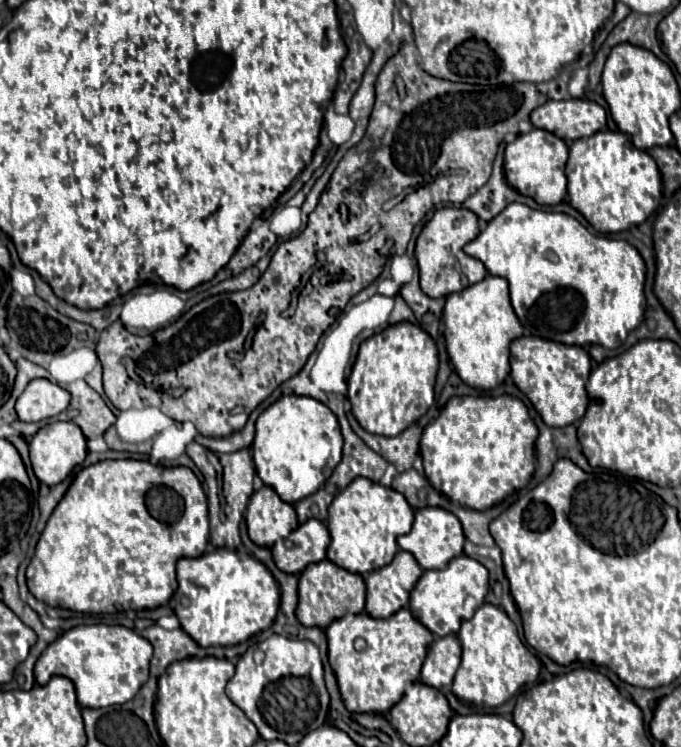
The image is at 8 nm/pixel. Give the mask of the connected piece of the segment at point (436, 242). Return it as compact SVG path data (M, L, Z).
M439 208L433 214L433 218L425 224L415 244L415 260L419 268L421 290L429 298L447 298L449 294L461 292L487 276L485 266L463 252L463 246L471 242L477 234L479 220L477 216L473 216L473 212L465 208Z

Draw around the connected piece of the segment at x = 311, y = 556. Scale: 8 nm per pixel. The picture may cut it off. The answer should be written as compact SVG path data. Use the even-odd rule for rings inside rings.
M307 520L297 530L293 530L287 540L277 542L273 550L273 560L277 568L285 574L299 576L309 564L325 560L329 546L329 530L319 520Z

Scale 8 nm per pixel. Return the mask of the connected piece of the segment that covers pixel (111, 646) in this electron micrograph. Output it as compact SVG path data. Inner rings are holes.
M75 626L51 642L35 664L35 682L47 684L51 676L65 676L75 684L77 702L85 708L107 708L129 702L149 678L153 646L125 626Z

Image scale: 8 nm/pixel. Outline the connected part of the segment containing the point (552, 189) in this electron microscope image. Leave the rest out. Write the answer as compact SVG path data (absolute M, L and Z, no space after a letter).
M533 128L529 134L519 134L517 140L507 144L503 172L507 182L521 194L533 198L537 204L559 204L567 196L567 178L565 178L565 164L567 164L567 144L553 136L551 132Z

